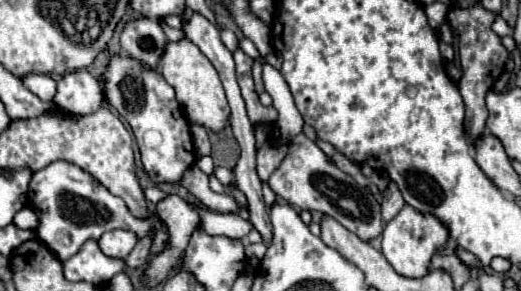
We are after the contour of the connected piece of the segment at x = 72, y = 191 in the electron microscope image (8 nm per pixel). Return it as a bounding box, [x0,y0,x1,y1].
[29,161,163,261]

